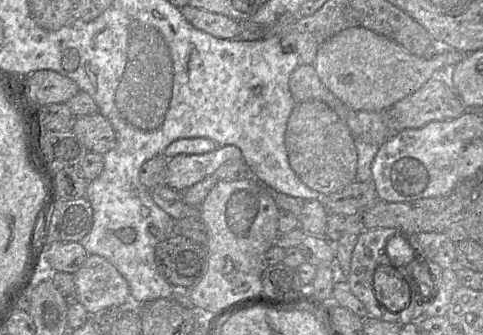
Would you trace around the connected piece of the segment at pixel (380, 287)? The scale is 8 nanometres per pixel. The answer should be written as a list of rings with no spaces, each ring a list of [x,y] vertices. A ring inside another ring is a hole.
[[[380,264],[373,275],[373,292],[376,300],[387,310],[401,311],[410,299],[410,289],[392,264]]]

